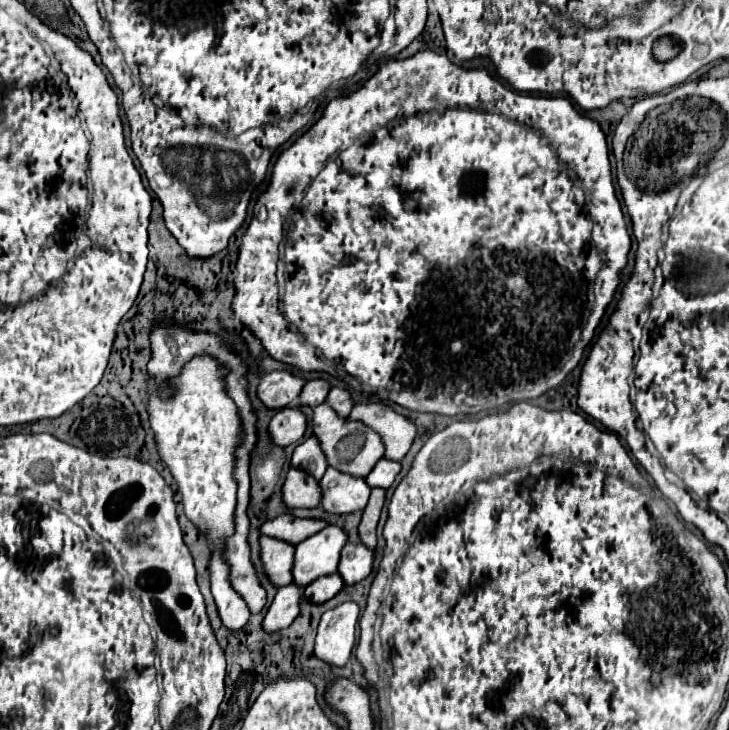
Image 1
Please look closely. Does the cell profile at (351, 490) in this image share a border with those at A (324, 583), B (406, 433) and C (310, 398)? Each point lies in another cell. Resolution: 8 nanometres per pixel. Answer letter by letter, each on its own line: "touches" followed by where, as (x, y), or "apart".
A: apart
B: apart
C: apart

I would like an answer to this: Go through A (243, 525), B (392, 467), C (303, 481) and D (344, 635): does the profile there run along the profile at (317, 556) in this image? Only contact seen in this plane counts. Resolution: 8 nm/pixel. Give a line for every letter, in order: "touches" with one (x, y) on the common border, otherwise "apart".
A: apart
B: apart
C: apart
D: apart

